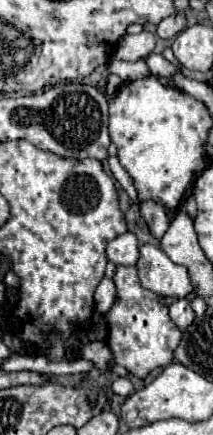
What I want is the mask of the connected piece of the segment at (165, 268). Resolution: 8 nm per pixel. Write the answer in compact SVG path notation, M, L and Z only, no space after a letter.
M144 244L138 260L140 284L164 298L186 298L192 292L192 282L184 266L174 264L156 244Z

